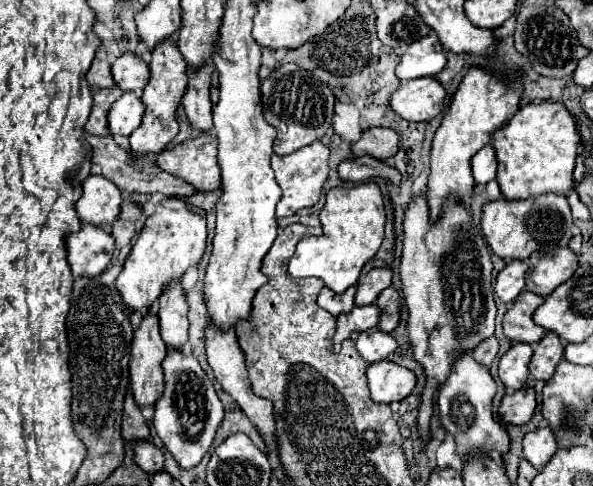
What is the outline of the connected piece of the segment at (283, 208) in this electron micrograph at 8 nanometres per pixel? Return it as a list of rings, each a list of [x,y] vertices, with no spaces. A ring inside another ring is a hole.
[[[322,141],[302,147],[290,155],[272,155],[272,171],[276,175],[276,183],[282,189],[282,199],[278,201],[278,207],[276,207],[278,217],[294,215],[298,209],[312,207],[318,203],[322,187],[324,187],[324,183],[328,179],[328,171],[330,171],[328,155],[330,155],[330,151]]]

